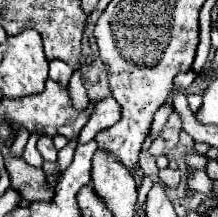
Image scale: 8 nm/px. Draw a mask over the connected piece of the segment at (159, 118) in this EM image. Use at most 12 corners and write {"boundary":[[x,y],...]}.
{"boundary":[[163,105],[155,114],[150,134],[160,134],[173,106]]}

